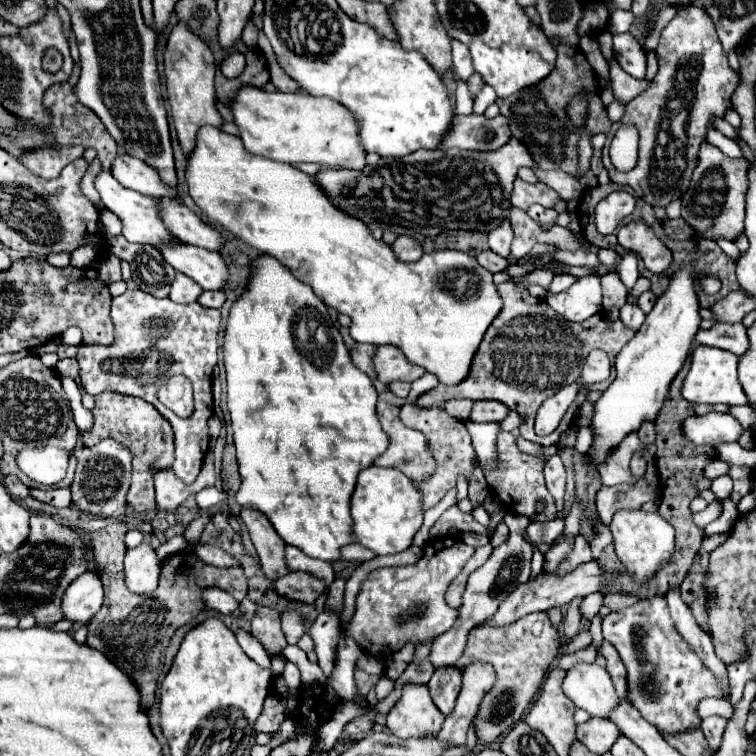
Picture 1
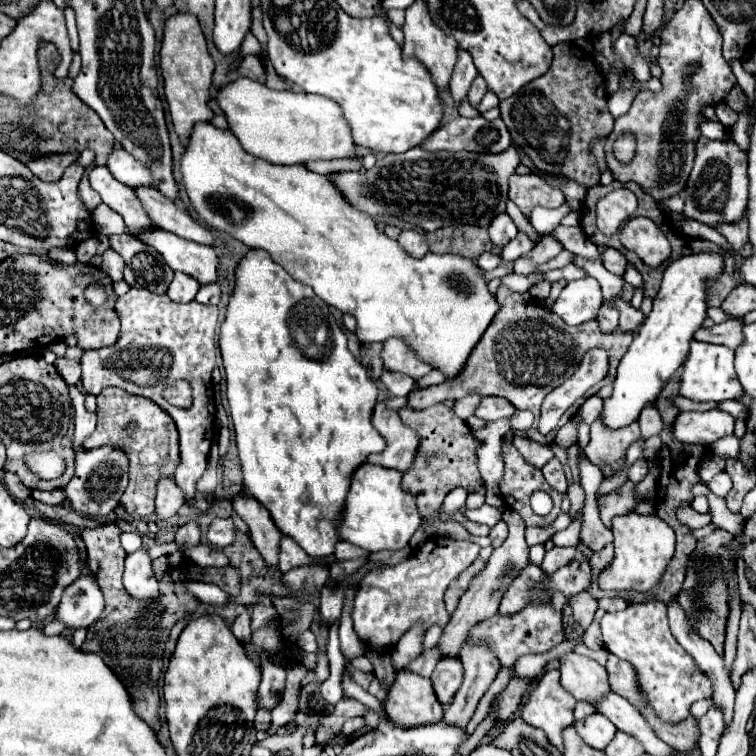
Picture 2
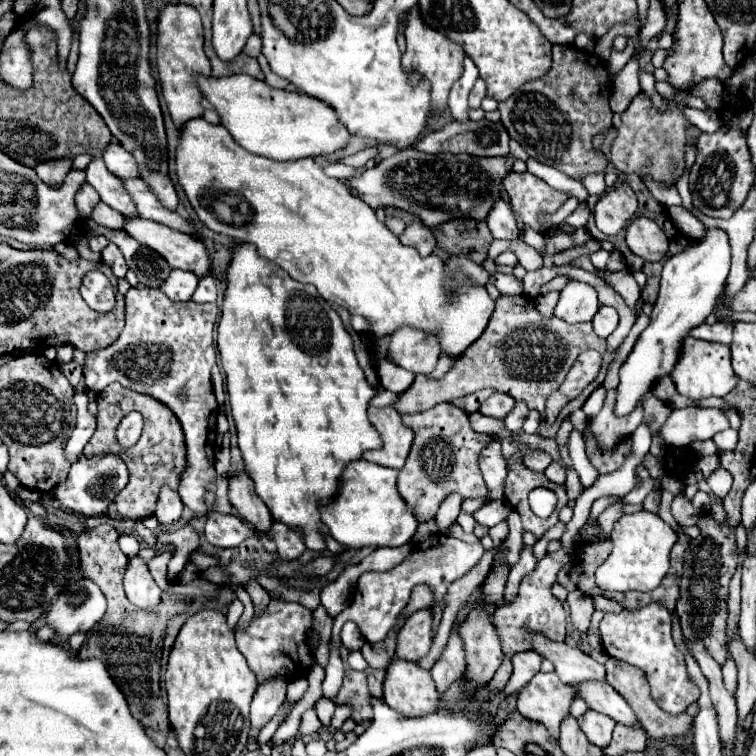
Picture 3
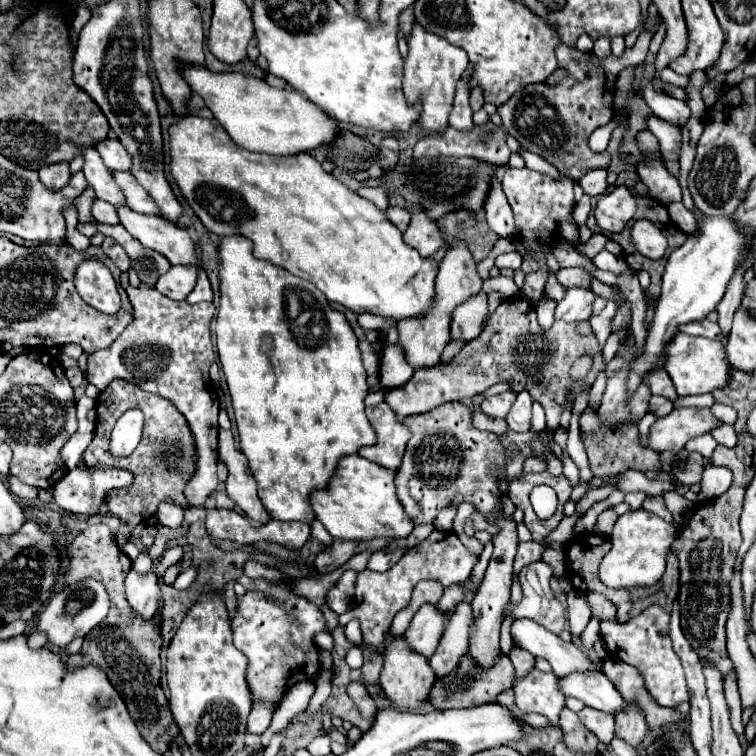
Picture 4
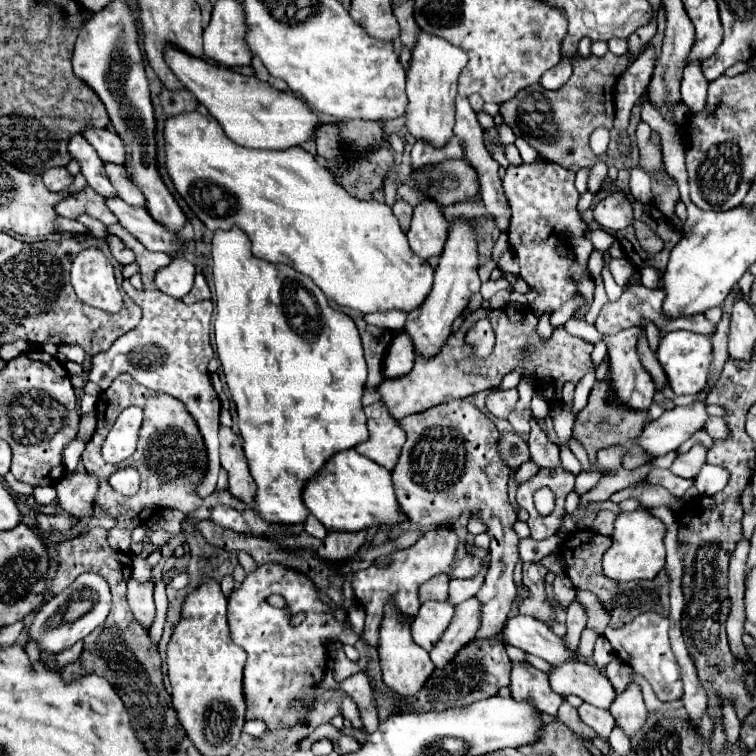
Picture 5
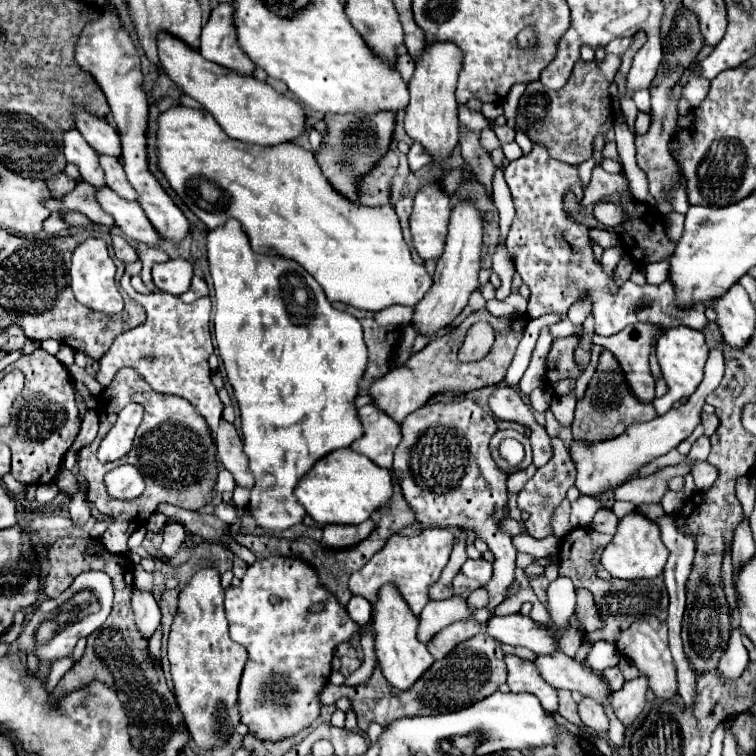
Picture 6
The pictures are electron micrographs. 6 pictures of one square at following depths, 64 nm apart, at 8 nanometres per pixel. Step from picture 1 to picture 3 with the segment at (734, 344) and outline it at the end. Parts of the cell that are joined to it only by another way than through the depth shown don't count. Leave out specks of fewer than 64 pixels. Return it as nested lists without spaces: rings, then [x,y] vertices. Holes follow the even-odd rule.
[[[716,322],[712,326],[708,324],[700,324],[698,328],[694,328],[690,334],[694,338],[700,340],[708,340],[708,342],[720,342],[720,344],[732,344],[732,328],[734,324],[724,324],[724,322]]]

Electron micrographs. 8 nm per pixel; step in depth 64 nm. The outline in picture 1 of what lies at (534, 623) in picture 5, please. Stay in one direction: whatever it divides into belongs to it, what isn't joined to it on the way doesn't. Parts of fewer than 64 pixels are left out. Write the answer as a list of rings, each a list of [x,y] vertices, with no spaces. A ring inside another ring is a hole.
[[[598,664],[574,666],[568,670],[562,686],[576,708],[582,708],[596,718],[610,718],[610,712],[620,704],[608,672]]]

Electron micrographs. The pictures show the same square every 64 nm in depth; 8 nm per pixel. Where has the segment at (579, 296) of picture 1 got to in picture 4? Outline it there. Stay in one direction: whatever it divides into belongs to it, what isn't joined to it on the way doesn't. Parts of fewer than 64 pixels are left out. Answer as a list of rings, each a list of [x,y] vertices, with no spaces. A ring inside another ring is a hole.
[[[582,286],[566,288],[564,298],[560,300],[555,308],[555,320],[564,322],[580,322],[588,320],[592,316],[592,304],[594,304],[594,292]]]

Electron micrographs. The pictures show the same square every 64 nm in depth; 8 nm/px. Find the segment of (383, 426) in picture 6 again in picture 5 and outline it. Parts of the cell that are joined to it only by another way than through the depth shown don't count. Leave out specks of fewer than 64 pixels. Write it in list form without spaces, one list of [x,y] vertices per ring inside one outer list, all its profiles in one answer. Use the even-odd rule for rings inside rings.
[[[376,402],[372,406],[364,408],[368,418],[368,430],[370,440],[358,444],[354,450],[376,464],[384,466],[386,470],[392,470],[398,462],[400,450],[406,442],[406,432],[400,428],[398,420],[394,420],[388,412],[388,408],[382,402]]]

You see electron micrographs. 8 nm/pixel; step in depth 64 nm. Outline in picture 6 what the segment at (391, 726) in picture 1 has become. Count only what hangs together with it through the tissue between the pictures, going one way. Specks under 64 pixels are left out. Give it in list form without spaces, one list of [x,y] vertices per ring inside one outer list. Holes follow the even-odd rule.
[[[384,588],[380,592],[380,600],[376,602],[376,620],[374,620],[374,648],[378,656],[380,670],[390,686],[398,690],[410,690],[416,680],[434,664],[428,648],[416,640],[416,616],[408,612],[404,600],[400,600],[400,592],[396,588]]]

